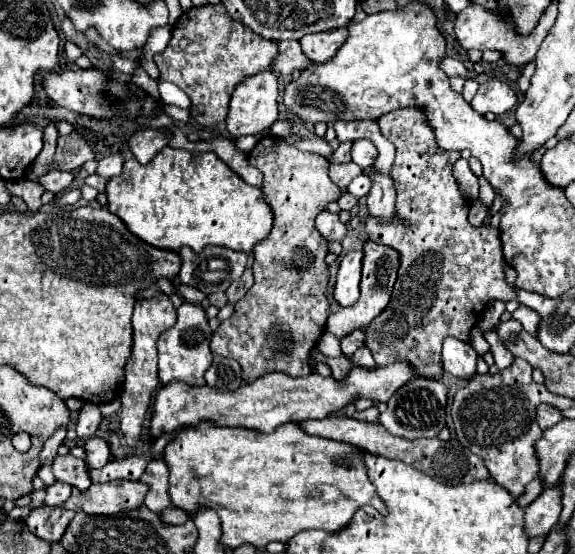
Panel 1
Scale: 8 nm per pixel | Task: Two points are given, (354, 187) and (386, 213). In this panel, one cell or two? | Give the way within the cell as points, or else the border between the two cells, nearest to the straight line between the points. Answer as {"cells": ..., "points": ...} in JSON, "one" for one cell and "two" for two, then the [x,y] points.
{"cells":"two","points":[[363,173],[365,174],[365,176],[367,176],[367,178],[371,179],[371,189],[369,190],[369,193],[367,194],[367,197],[365,199]]}

